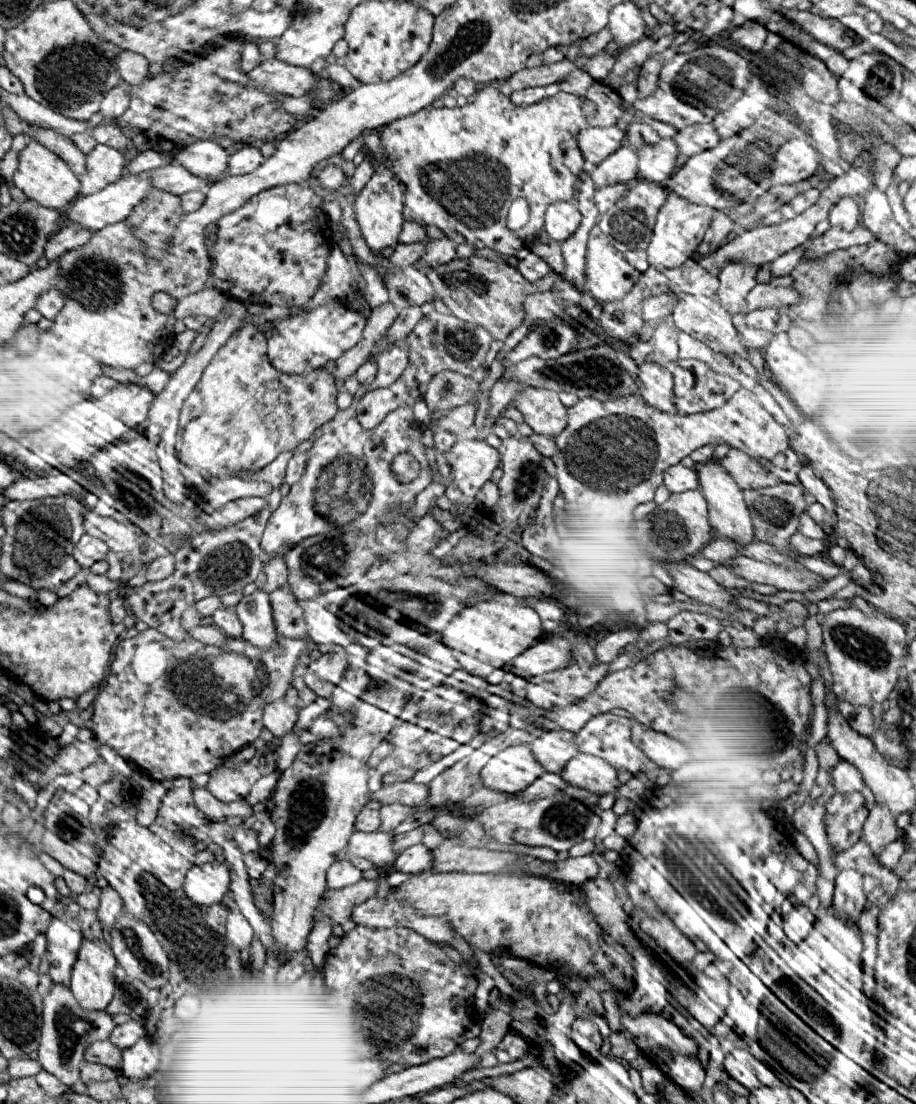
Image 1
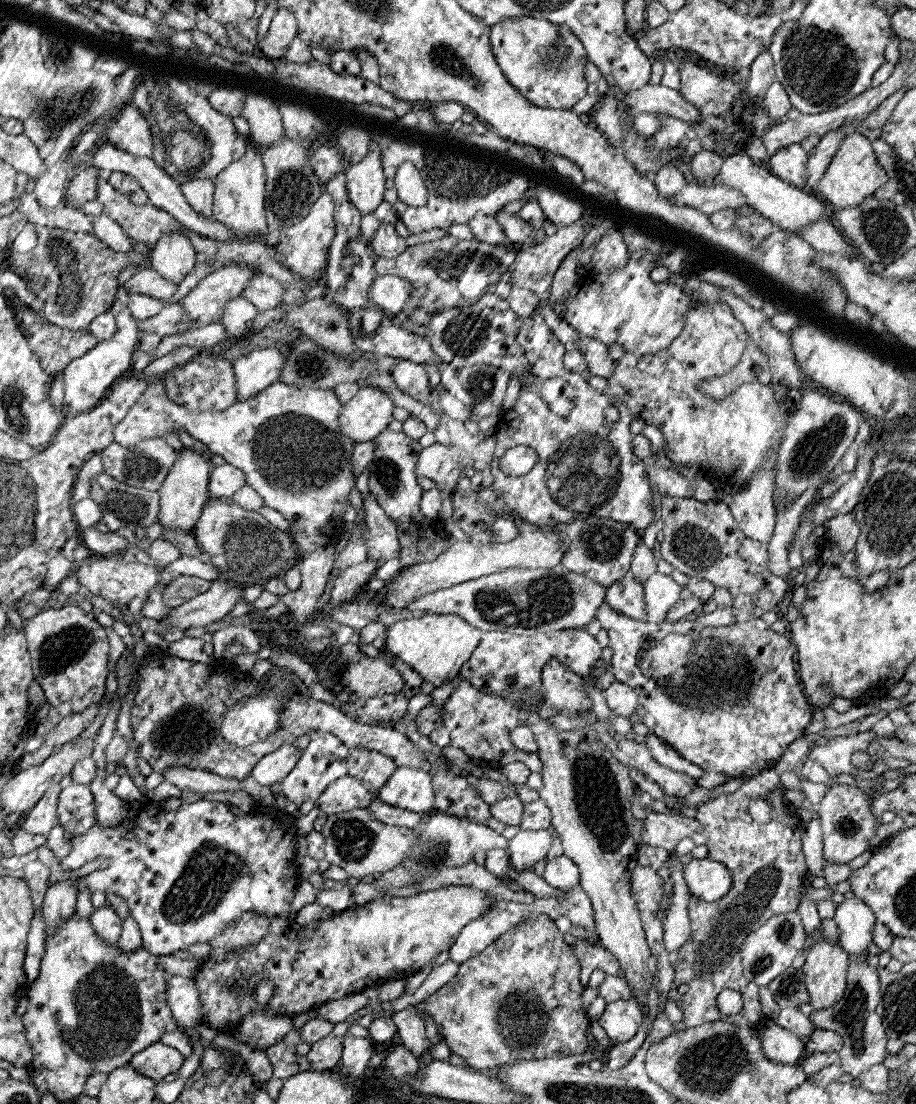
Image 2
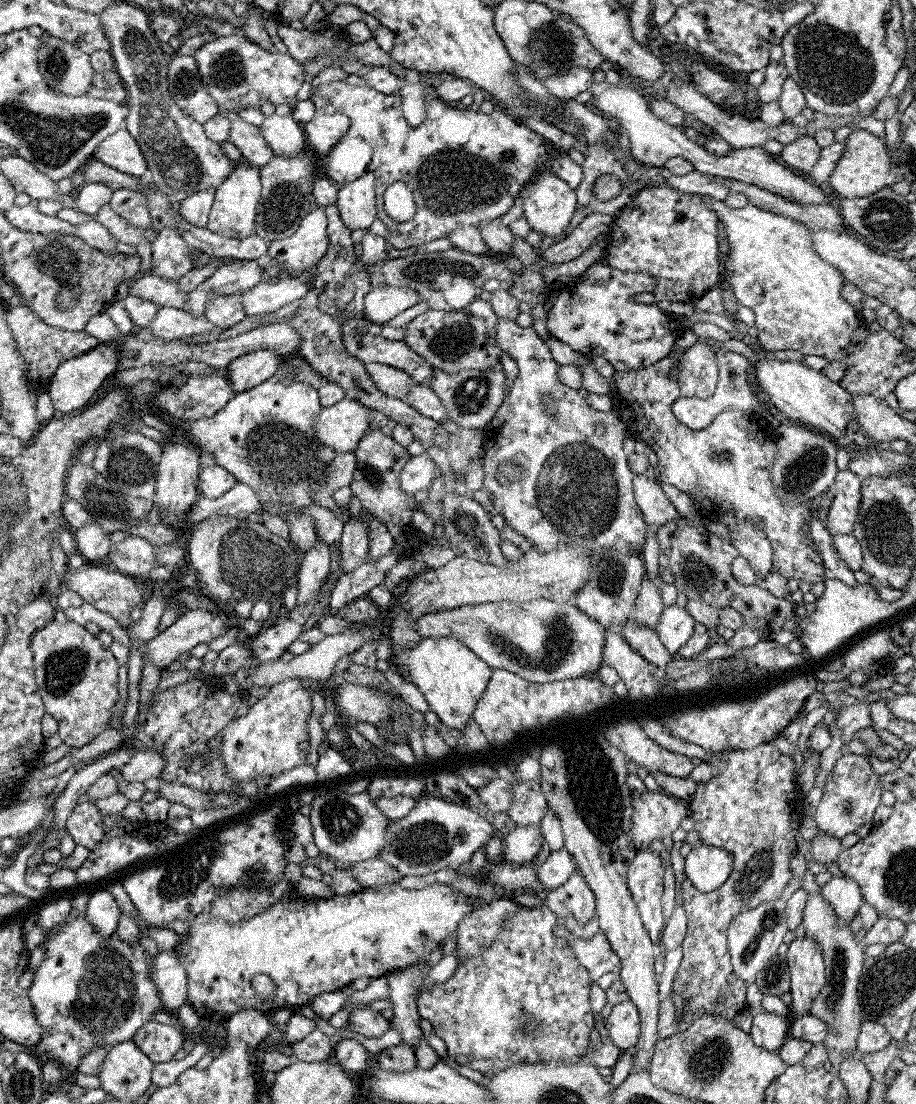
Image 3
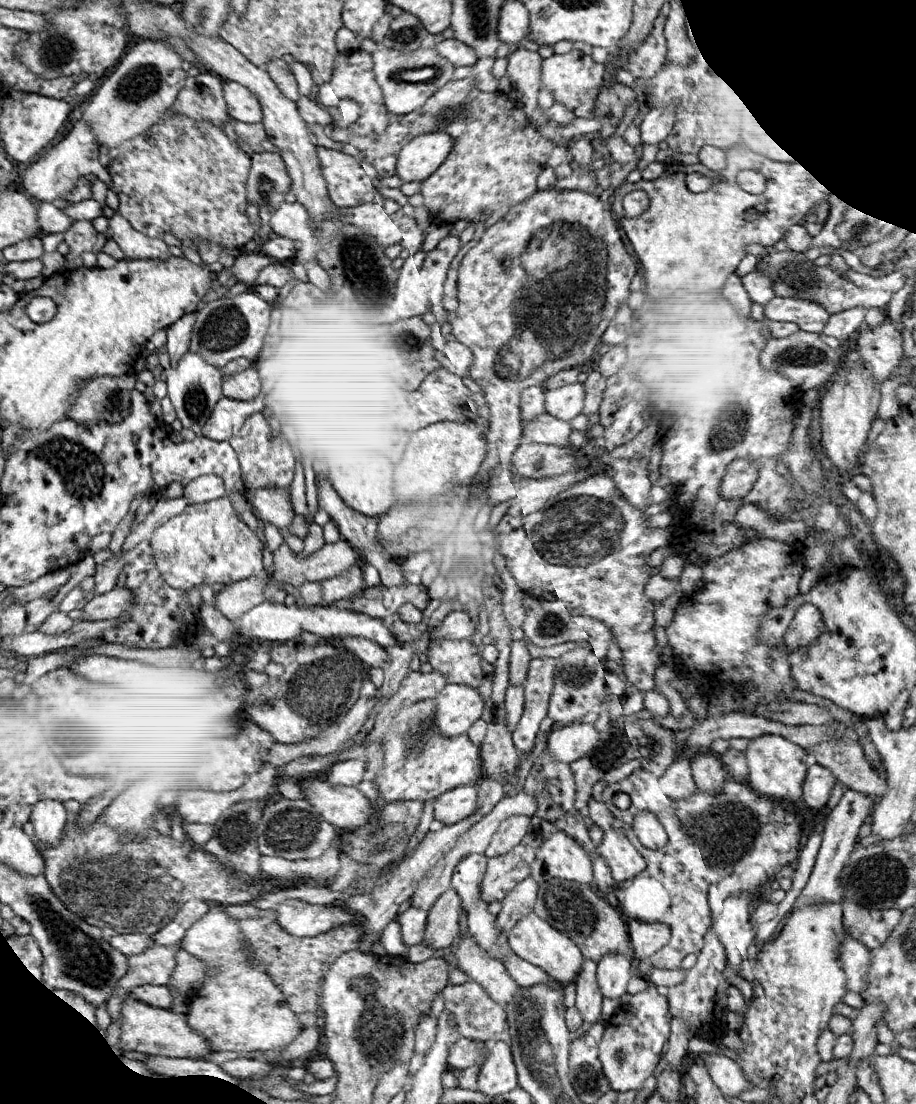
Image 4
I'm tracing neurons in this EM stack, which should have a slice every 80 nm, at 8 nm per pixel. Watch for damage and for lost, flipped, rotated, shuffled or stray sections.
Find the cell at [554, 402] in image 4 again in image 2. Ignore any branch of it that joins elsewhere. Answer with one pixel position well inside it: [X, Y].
[660, 593]

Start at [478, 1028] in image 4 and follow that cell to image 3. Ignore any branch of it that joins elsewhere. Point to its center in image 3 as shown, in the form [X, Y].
[130, 205]

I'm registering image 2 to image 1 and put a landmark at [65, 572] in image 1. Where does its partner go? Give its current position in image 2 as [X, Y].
[859, 559]

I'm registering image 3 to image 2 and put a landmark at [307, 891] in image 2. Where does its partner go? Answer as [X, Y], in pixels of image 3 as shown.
[298, 877]

